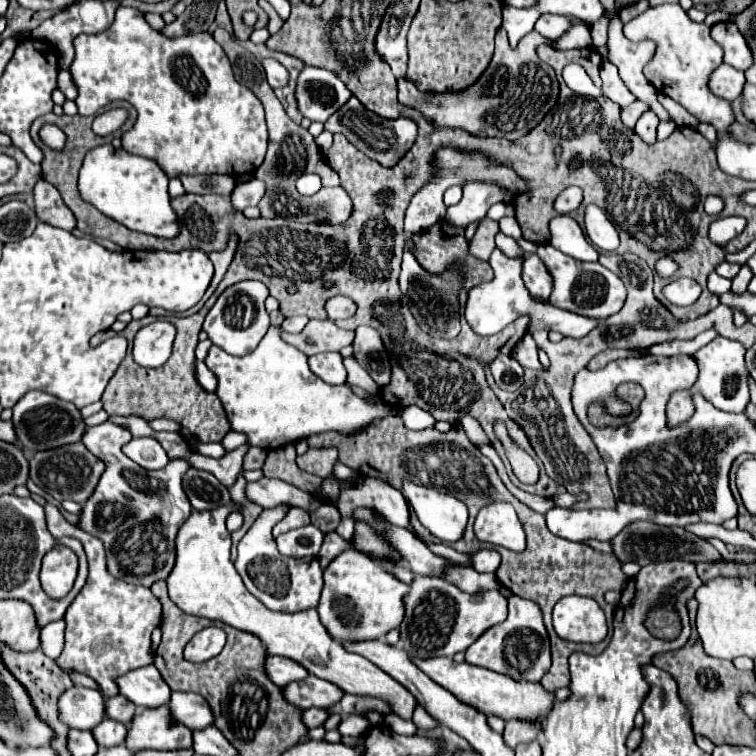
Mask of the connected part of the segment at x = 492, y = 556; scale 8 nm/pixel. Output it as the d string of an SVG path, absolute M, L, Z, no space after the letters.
M482 549L472 555L472 567L479 573L495 573L500 565L500 555L492 549Z

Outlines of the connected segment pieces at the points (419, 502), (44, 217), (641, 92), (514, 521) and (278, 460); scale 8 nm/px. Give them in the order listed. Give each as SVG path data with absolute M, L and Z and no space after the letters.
M404 479L404 497L418 515L418 521L434 537L446 543L462 539L468 523L468 509L460 499L440 493L434 487L416 485L410 479Z
M45 179L39 180L34 186L33 195L34 209L40 221L62 227L66 231L72 231L76 227L74 213L66 207L60 193L52 184Z
M618 15L610 21L608 29L608 51L610 51L610 61L618 67L622 81L626 87L640 99L646 101L646 105L662 119L662 121L672 121L668 111L658 103L658 91L646 81L642 75L642 67L654 57L656 43L650 41L650 45L642 43L632 43L624 37L622 33L622 23Z
M490 503L482 507L474 523L474 533L478 541L506 547L516 553L526 549L526 533L514 507L508 503Z
M286 445L276 451L268 451L266 465L262 467L266 477L276 477L276 479L286 479L286 483L296 485L302 491L316 491L322 483L320 477L308 475L298 469L296 465L296 449L294 445Z

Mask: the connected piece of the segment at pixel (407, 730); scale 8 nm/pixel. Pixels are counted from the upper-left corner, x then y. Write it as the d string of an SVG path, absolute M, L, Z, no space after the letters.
M392 712L384 717L384 723L395 733L402 735L414 735L417 731L412 720L403 720Z

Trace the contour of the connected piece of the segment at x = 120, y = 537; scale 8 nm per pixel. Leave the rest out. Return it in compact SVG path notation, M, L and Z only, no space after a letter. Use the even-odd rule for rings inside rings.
M112 421L86 429L82 443L104 461L106 469L94 495L82 507L82 519L78 527L104 541L108 569L114 577L126 583L150 587L154 581L166 579L174 567L174 537L182 521L186 521L192 511L192 505L182 487L182 477L190 465L184 459L174 459L164 469L150 473L122 453L122 445L130 439L130 431ZM140 477L146 477L148 481L160 481L158 489L152 489L152 485L142 489ZM104 507L110 511L110 517L102 513Z

